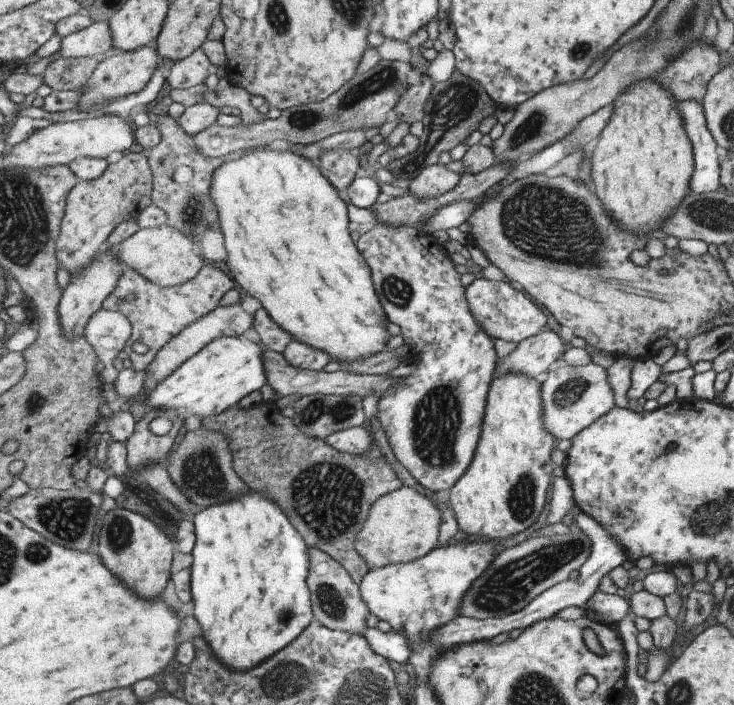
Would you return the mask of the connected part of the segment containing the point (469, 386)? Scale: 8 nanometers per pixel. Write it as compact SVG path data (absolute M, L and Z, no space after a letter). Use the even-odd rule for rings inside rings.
M375 224L365 233L362 233L356 242L360 248L364 259L368 262L369 268L372 270L372 277L376 284L376 291L380 296L381 304L385 309L386 315L390 322L394 322L401 328L401 335L405 340L405 344L411 348L411 355L417 361L417 367L408 376L401 377L402 380L385 395L381 396L379 403L379 418L386 430L390 443L392 444L393 453L404 464L404 467L423 485L425 488L437 493L438 495L448 494L461 477L469 470L474 461L478 444L484 431L484 418L486 415L486 406L488 403L488 394L490 386L496 375L496 366L499 362L497 358L497 350L493 344L494 338L480 326L480 322L476 319L475 313L469 306L466 292L467 286L463 286L461 282L461 273L457 272L447 250L442 246L442 236L421 232L415 227L401 227L396 229L393 226L384 224Z

